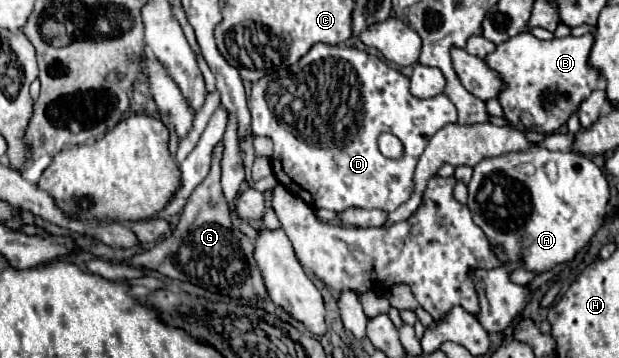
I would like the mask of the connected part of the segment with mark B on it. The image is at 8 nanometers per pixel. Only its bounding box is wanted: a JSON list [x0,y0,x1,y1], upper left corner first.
[485,32,599,132]

